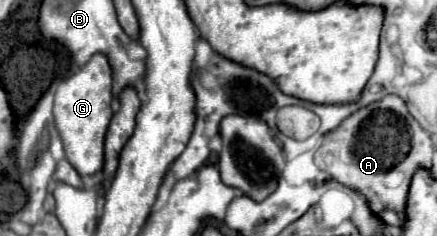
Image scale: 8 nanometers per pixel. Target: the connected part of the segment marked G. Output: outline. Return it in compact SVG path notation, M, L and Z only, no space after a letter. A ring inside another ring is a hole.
M93 56L69 80L59 84L55 92L53 122L59 140L63 142L67 160L81 176L97 174L103 170L103 142L107 126L113 116L111 100L111 68L107 60L103 60L103 56Z

